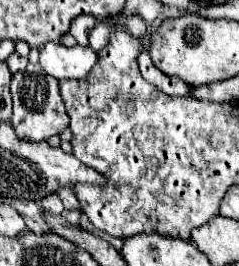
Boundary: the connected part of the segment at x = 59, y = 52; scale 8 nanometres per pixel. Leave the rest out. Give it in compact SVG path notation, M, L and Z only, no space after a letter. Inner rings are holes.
M50 41L40 49L40 65L56 79L82 79L88 75L94 63L96 53L90 51L90 47L66 47L62 43Z

